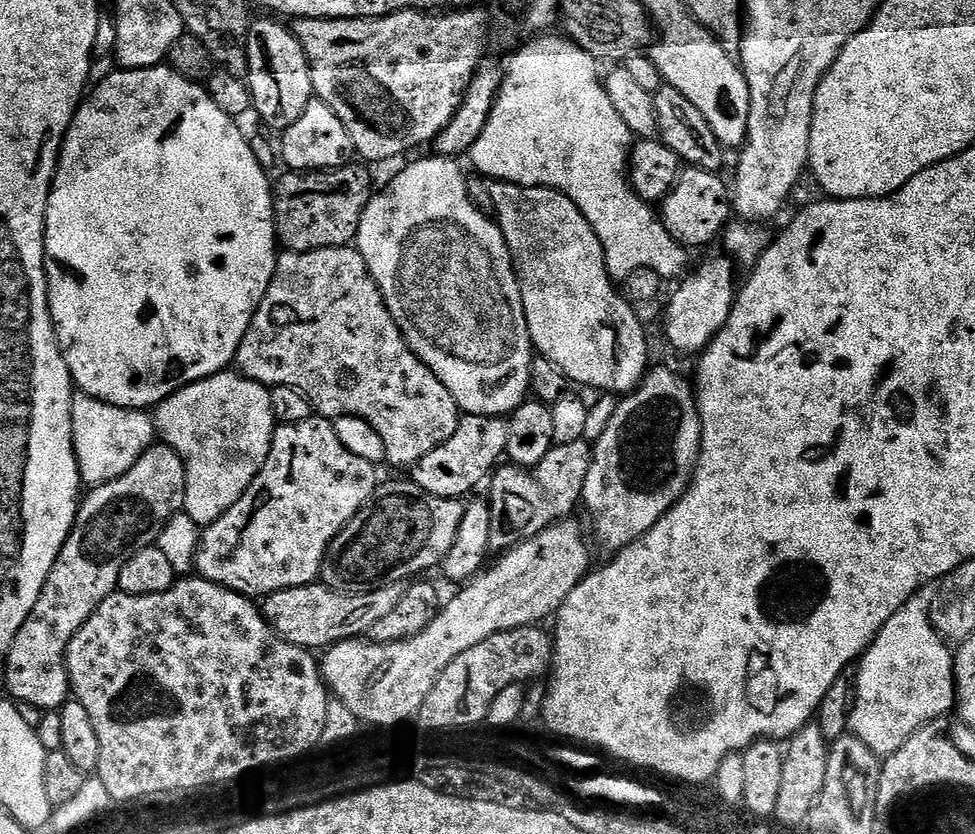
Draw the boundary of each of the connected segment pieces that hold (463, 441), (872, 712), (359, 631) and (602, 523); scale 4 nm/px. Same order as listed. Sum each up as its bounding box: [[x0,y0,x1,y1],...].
[[410,415,507,500],[850,586,956,758],[262,582,404,650],[582,368,700,554]]

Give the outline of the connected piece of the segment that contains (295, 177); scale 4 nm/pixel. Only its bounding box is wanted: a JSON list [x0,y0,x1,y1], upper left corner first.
[272,166,374,252]

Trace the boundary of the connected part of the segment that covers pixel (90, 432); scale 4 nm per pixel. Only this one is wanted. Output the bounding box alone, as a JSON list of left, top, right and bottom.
[71,394,155,486]

